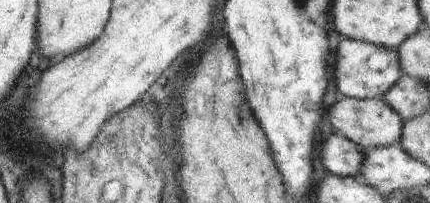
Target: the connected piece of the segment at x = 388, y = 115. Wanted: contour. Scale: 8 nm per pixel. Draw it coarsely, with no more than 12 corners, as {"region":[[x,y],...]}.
{"region":[[345,96],[327,114],[363,149],[400,143],[405,122],[383,97]]}

